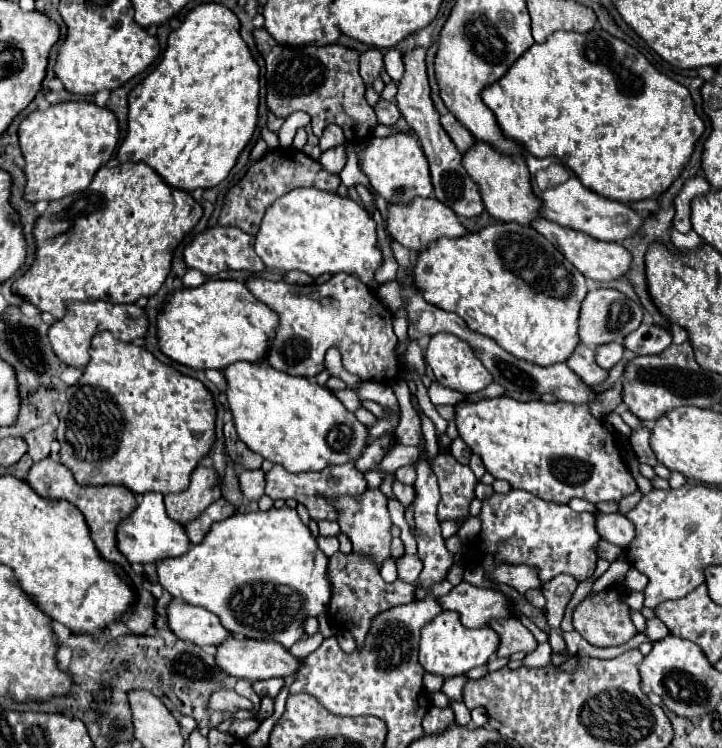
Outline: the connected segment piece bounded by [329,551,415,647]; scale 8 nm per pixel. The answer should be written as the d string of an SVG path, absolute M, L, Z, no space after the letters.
M337 551L331 559L329 559L329 577L333 583L333 599L329 605L329 615L333 619L335 627L345 627L353 633L357 647L363 645L365 633L369 629L369 621L393 607L393 605L401 605L401 603L409 603L415 597L415 587L403 581L393 581L393 583L385 583L383 577L379 575L379 567L377 563L369 557L369 555L357 555L355 551L351 551L349 555Z

